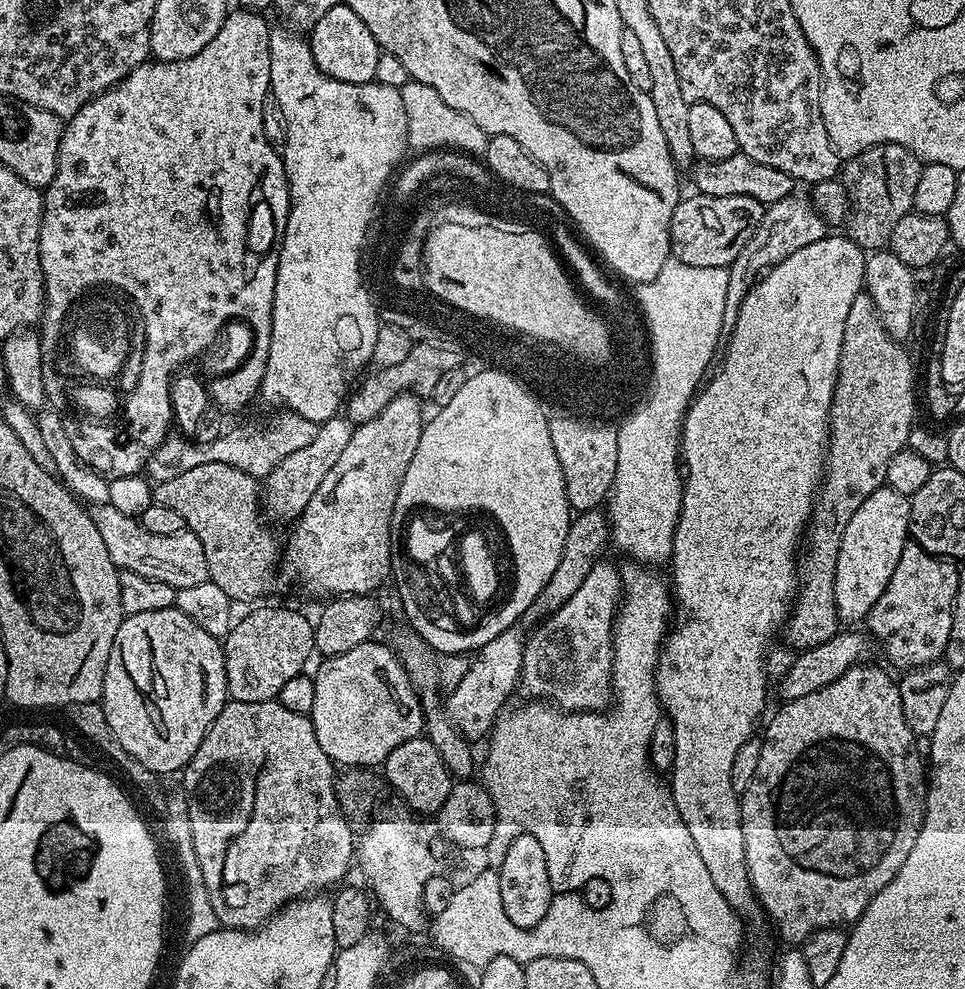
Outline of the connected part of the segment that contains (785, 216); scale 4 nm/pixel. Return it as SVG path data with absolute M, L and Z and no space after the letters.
M793 194L782 198L782 202L774 202L764 209L762 222L758 222L758 230L750 234L750 242L742 246L738 258L728 265L728 281L726 282L726 310L722 314L722 326L730 330L738 318L738 310L746 298L746 294L760 281L760 277L778 262L790 258L794 250L802 250L829 235L830 225L818 214L807 195Z

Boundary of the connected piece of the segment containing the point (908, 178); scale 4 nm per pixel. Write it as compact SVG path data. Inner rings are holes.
M875 144L843 161L842 179L850 205L846 235L865 253L887 249L890 230L894 230L898 218L913 211L921 167L920 157L901 144Z

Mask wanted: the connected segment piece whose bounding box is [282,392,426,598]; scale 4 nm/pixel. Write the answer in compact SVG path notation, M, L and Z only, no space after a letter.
M404 392L400 396L396 396L390 402L390 406L386 406L380 411L378 416L375 416L372 420L366 421L364 424L358 424L353 427L352 437L350 438L349 444L346 445L346 450L342 450L342 454L338 454L338 462L334 462L334 467L331 468L329 472L326 473L326 478L322 478L322 482L318 485L318 490L314 490L314 498L310 498L310 502L306 502L306 510L302 510L302 514L296 517L294 523L291 525L292 528L292 537L289 538L288 544L286 540L286 547L282 552L282 572L288 576L296 576L296 580L309 592L312 596L324 596L323 598L335 598L338 596L367 596L369 594L375 593L375 588L380 588L392 575L392 543L390 542L390 530L392 529L392 515L394 514L394 502L398 498L398 490L402 486L402 478L406 478L406 470L410 470L410 458L414 458L414 450L418 450L418 438L422 438L422 430L426 423L426 415L420 409L420 404L422 404L421 397L413 394L412 392Z

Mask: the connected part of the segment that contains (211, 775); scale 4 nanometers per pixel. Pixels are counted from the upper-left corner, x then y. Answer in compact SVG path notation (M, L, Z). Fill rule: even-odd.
M229 699L228 703L224 705L224 709L218 714L218 718L214 718L202 746L198 746L194 758L183 769L183 776L182 790L186 795L189 808L196 858L198 858L198 864L200 864L200 870L204 876L211 908L216 912L221 927L240 931L255 930L290 901L327 891L326 888L336 883L339 885L349 866L352 866L356 840L354 832L352 836L351 821L341 810L340 800L336 797L334 762L324 753L322 746L318 746L318 734L314 734L311 719L302 714L294 714L294 710L286 710L286 706L282 706L279 699L266 702L238 702Z

